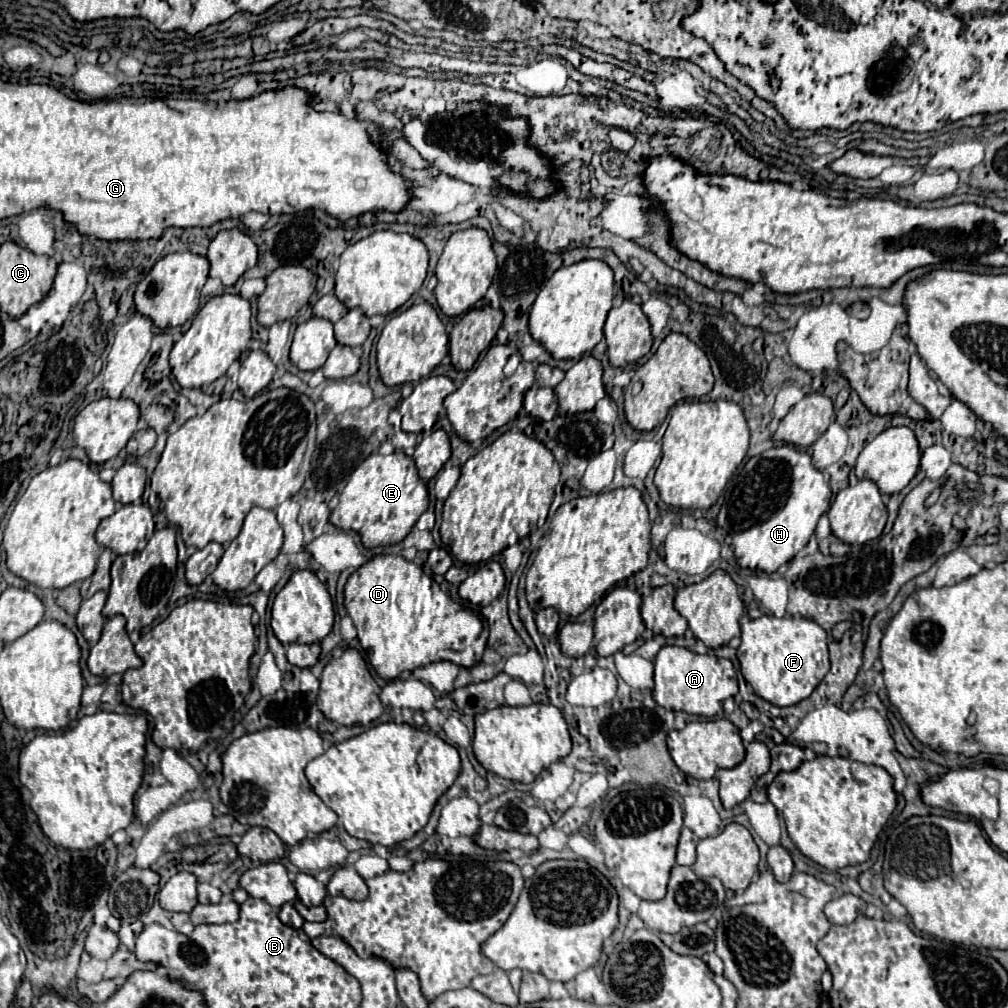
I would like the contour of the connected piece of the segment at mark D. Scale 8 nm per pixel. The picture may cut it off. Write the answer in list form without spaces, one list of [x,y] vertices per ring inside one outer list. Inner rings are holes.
[[[379,554],[357,568],[345,584],[345,608],[375,672],[393,680],[403,670],[449,660],[471,668],[485,652],[485,624],[479,614],[451,600],[421,566],[397,554]]]

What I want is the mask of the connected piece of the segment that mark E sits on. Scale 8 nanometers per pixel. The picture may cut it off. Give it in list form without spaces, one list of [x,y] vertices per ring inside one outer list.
[[[393,452],[389,456],[371,454],[349,476],[329,522],[341,530],[355,530],[365,548],[391,546],[411,532],[419,516],[427,510],[427,504],[427,488],[421,486],[413,458],[403,452]]]

